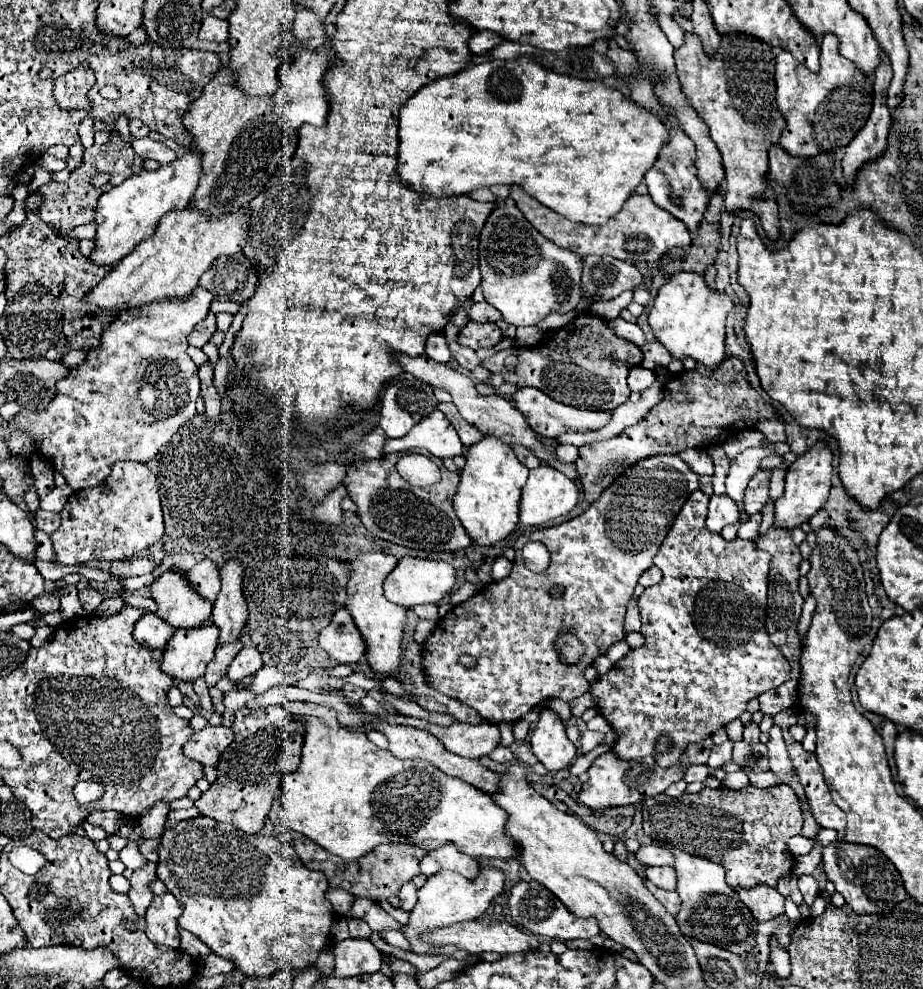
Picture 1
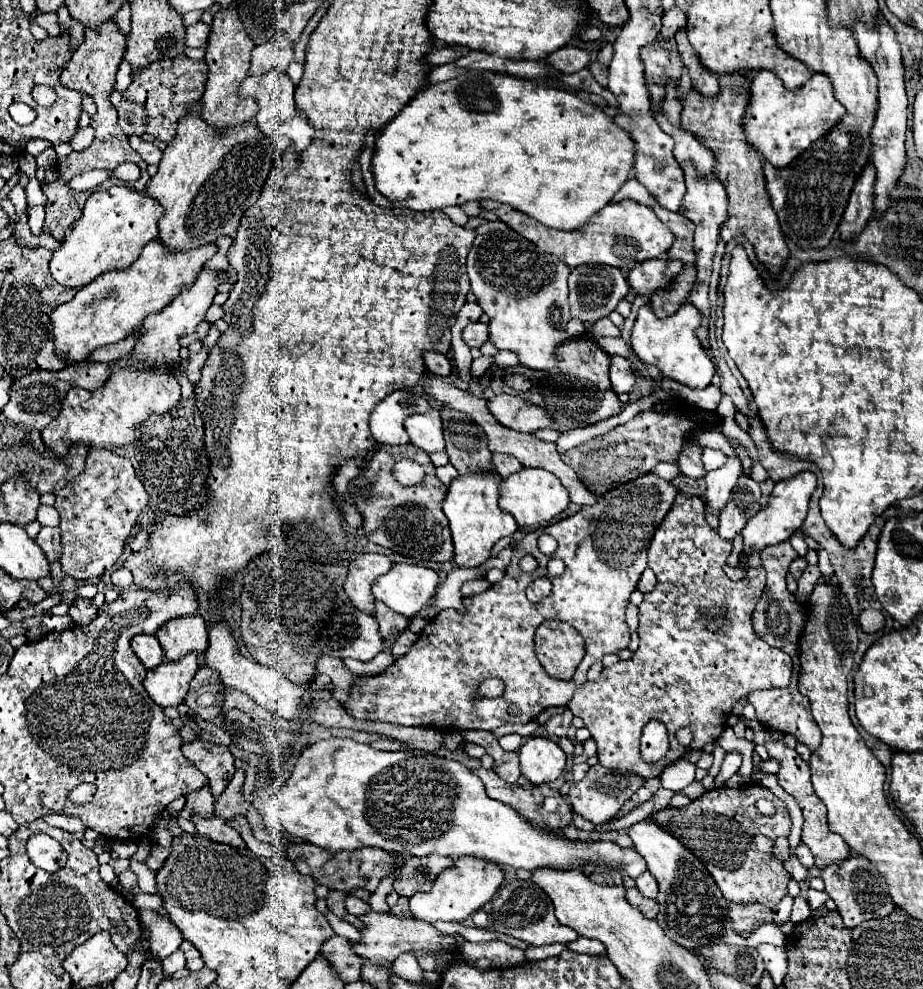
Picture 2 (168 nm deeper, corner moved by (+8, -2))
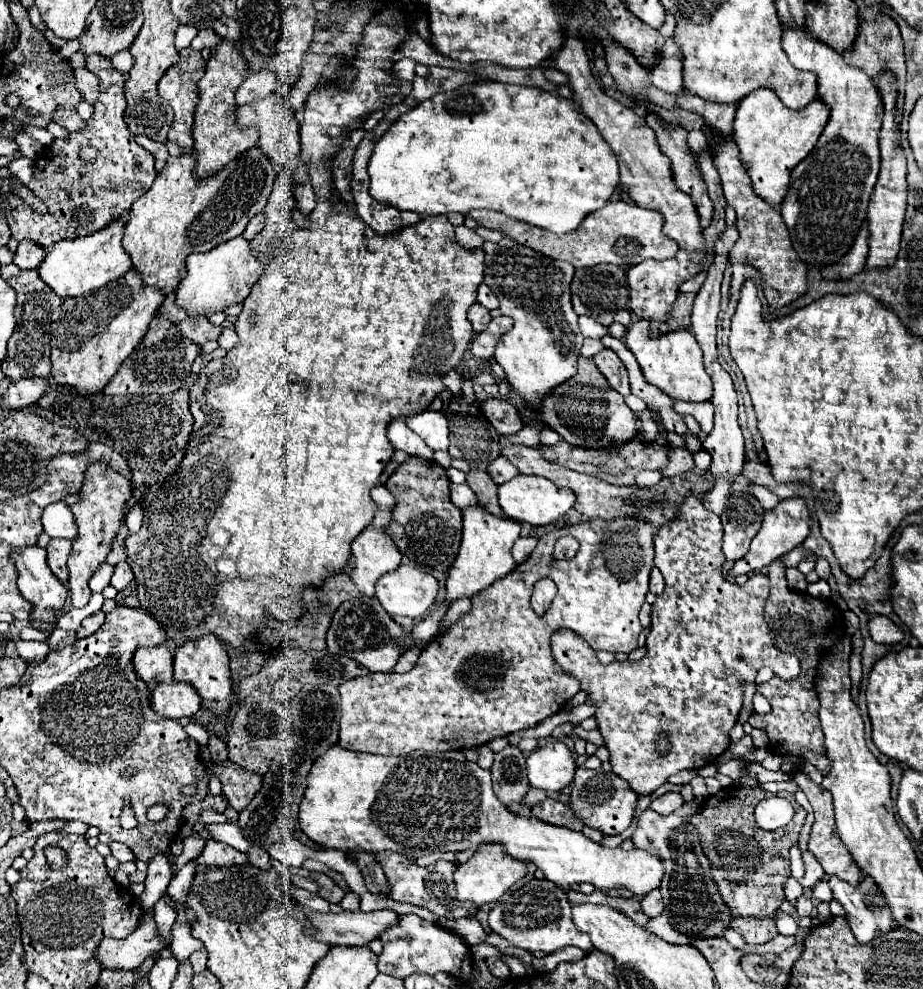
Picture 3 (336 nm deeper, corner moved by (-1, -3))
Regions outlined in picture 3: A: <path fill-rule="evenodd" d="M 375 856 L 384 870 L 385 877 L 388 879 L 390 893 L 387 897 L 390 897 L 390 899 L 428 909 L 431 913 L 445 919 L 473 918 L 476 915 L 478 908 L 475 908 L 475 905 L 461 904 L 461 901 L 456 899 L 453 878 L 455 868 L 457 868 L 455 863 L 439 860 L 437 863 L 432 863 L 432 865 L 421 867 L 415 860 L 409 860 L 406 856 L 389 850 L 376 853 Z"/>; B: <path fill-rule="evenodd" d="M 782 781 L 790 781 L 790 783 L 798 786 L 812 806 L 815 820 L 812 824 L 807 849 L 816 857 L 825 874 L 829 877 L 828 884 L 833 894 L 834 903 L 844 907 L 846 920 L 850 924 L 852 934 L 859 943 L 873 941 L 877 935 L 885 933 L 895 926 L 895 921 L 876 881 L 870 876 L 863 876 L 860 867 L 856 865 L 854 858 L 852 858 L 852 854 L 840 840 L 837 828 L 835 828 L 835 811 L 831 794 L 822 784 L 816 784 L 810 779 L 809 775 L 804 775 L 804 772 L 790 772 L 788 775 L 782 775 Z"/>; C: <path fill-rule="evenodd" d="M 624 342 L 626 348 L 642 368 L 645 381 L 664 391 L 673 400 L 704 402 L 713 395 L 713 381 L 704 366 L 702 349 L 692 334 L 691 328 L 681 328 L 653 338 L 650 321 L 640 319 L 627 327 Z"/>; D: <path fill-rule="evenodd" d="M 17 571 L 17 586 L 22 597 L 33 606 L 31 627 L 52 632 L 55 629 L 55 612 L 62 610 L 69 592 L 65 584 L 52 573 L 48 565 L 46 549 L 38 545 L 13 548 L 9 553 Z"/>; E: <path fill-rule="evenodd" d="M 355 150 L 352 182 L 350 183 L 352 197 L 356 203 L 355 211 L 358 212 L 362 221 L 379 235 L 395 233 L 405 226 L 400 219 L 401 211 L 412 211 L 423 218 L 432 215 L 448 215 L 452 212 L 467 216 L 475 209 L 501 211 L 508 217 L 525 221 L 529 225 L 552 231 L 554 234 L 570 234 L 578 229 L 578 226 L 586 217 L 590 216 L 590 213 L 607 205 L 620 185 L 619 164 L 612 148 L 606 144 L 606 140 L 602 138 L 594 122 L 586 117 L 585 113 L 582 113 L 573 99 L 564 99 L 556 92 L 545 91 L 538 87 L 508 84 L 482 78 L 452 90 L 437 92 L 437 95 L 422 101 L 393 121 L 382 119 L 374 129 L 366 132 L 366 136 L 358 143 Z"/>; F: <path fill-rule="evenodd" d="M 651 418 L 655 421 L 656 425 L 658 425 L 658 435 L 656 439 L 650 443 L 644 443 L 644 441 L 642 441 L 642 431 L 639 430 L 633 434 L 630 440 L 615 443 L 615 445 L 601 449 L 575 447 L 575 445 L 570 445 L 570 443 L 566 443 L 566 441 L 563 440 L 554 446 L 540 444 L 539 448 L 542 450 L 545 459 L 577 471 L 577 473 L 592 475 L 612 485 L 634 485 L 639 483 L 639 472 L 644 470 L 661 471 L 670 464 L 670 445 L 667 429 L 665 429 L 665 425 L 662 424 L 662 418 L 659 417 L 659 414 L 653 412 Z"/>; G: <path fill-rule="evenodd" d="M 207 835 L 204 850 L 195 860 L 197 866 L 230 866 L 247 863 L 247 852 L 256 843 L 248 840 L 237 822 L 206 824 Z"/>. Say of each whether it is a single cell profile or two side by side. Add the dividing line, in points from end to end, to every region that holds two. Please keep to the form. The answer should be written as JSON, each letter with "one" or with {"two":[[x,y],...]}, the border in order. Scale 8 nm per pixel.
{"A":"one","B":{"two":[[828,876],[831,874],[840,876],[853,885],[863,876]]},"C":"one","D":"one","E":{"two":[[392,121],[377,139],[369,156],[368,191],[379,202],[400,211]]},"F":"one","G":{"two":[[207,838],[221,840],[246,853]]}}

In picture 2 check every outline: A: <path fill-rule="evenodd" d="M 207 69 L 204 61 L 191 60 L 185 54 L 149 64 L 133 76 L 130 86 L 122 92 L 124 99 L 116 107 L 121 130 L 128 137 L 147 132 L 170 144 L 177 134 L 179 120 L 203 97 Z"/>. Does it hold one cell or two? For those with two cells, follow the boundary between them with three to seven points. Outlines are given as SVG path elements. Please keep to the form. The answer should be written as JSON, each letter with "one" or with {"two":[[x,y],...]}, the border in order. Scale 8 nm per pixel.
{"A":{"two":[[124,99],[137,102],[144,108],[147,116],[145,121],[146,131]]}}

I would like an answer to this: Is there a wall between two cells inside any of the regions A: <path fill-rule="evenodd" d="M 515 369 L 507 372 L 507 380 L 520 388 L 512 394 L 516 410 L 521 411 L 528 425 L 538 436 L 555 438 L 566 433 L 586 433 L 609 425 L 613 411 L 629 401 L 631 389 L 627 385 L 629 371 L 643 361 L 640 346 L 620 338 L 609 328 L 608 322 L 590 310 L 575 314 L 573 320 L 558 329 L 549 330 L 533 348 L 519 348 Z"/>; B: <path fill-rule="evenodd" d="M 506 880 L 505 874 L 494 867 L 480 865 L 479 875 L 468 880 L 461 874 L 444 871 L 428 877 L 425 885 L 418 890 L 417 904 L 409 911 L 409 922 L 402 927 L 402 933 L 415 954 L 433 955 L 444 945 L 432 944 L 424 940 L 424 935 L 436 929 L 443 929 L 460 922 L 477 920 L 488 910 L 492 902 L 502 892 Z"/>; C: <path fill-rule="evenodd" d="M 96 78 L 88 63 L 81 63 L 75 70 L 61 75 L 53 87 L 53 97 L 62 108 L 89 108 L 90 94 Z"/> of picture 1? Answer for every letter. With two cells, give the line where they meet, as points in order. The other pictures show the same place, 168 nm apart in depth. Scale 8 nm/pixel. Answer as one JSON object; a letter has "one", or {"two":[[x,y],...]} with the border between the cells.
{"A":{"two":[[535,388],[540,389],[562,403],[612,411]]},"B":"one","C":"one"}

